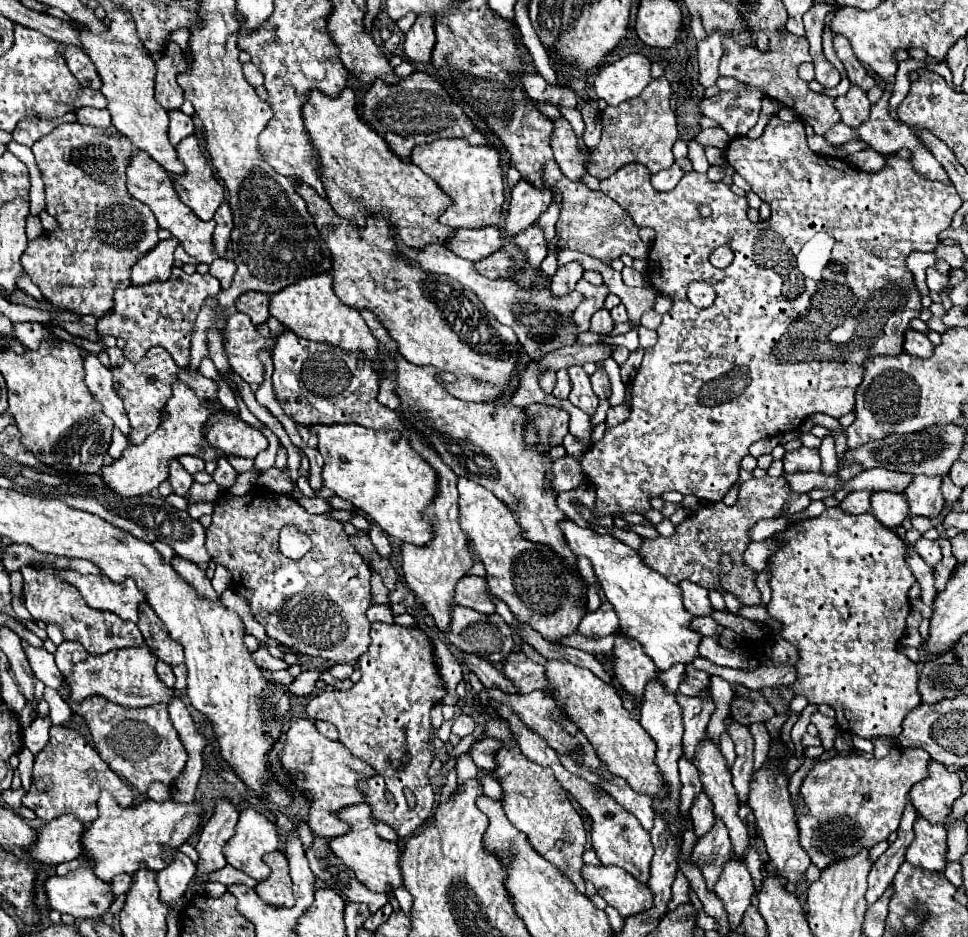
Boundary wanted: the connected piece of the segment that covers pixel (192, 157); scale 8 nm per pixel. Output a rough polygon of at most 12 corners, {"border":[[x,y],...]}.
{"border":[[196,136],[178,144],[180,200],[212,220],[224,200]]}

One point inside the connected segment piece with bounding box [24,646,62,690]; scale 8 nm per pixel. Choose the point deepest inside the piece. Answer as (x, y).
(42, 662)

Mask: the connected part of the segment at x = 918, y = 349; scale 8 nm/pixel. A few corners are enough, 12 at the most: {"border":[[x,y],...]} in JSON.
{"border":[[906,332],[904,350],[930,358],[934,344],[924,334]]}

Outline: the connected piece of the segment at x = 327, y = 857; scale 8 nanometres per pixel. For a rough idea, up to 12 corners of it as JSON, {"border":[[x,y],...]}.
{"border":[[314,834],[306,858],[322,886],[372,914],[388,902],[370,892],[330,852],[330,838]]}

